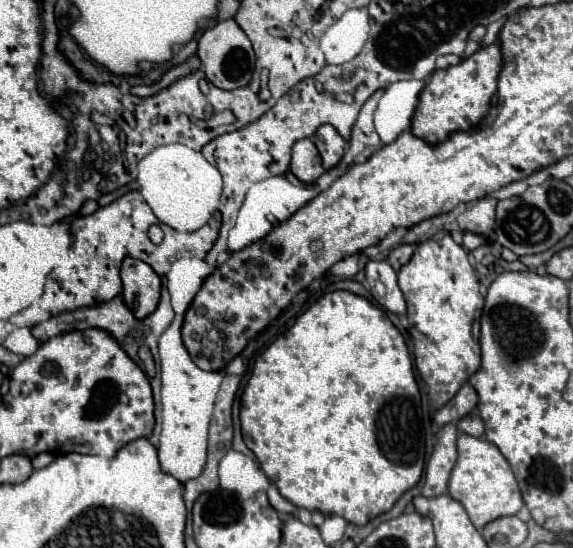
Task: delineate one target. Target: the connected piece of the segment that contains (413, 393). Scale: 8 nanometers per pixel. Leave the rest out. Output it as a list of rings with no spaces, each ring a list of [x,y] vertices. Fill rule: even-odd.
[[[334,291],[320,297],[308,311],[304,311],[298,321],[280,335],[254,363],[252,375],[248,379],[248,385],[242,393],[242,407],[240,407],[240,421],[242,421],[242,435],[248,449],[258,457],[262,471],[268,475],[268,479],[278,487],[280,495],[286,497],[290,503],[294,503],[300,509],[308,511],[320,511],[324,515],[340,515],[352,525],[366,525],[380,513],[386,513],[394,507],[394,503],[406,493],[406,489],[412,489],[424,469],[424,435],[422,435],[422,423],[420,423],[420,391],[412,373],[412,361],[408,355],[408,347],[404,343],[404,337],[400,331],[392,325],[386,311],[374,307],[368,299],[358,297],[348,291]]]

